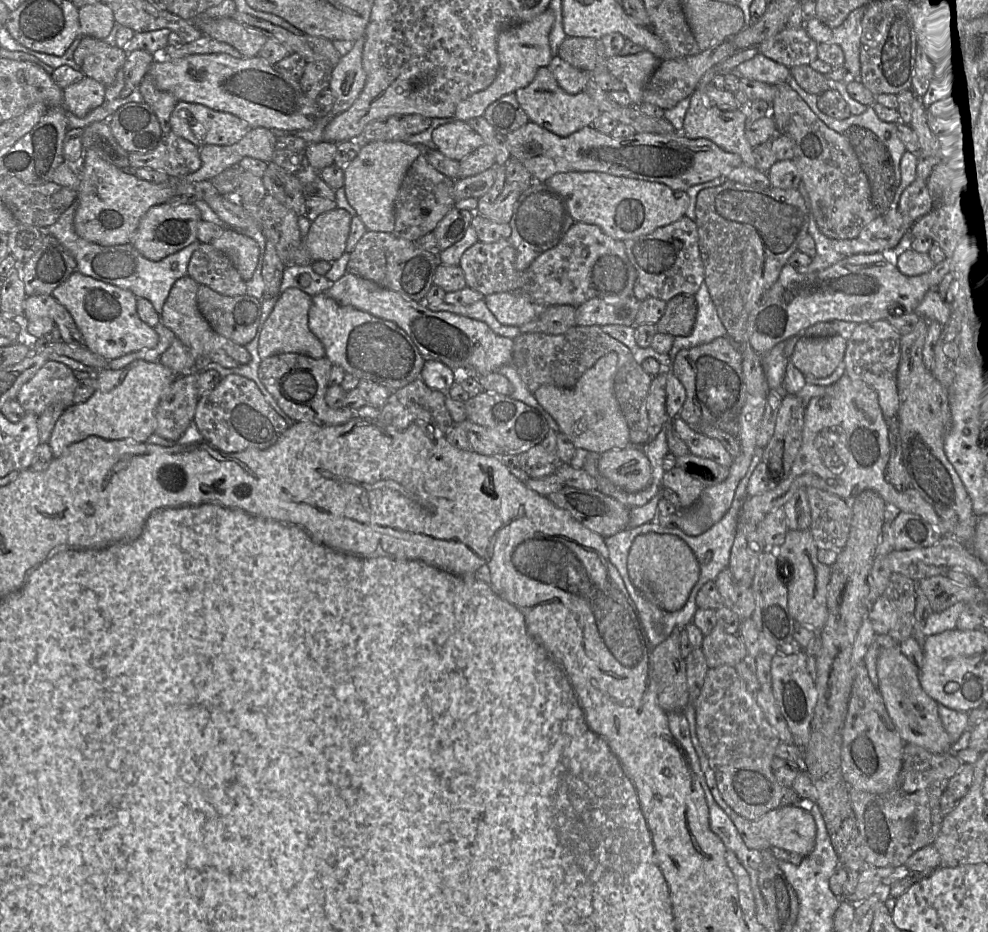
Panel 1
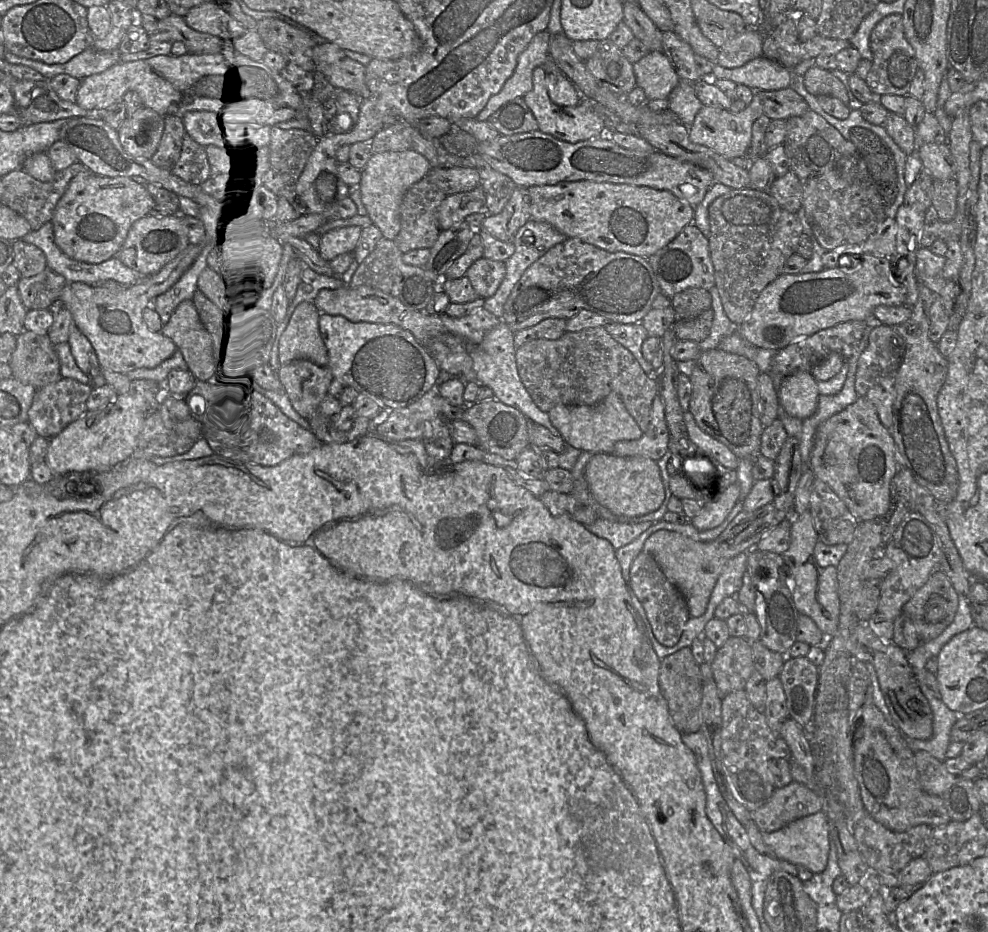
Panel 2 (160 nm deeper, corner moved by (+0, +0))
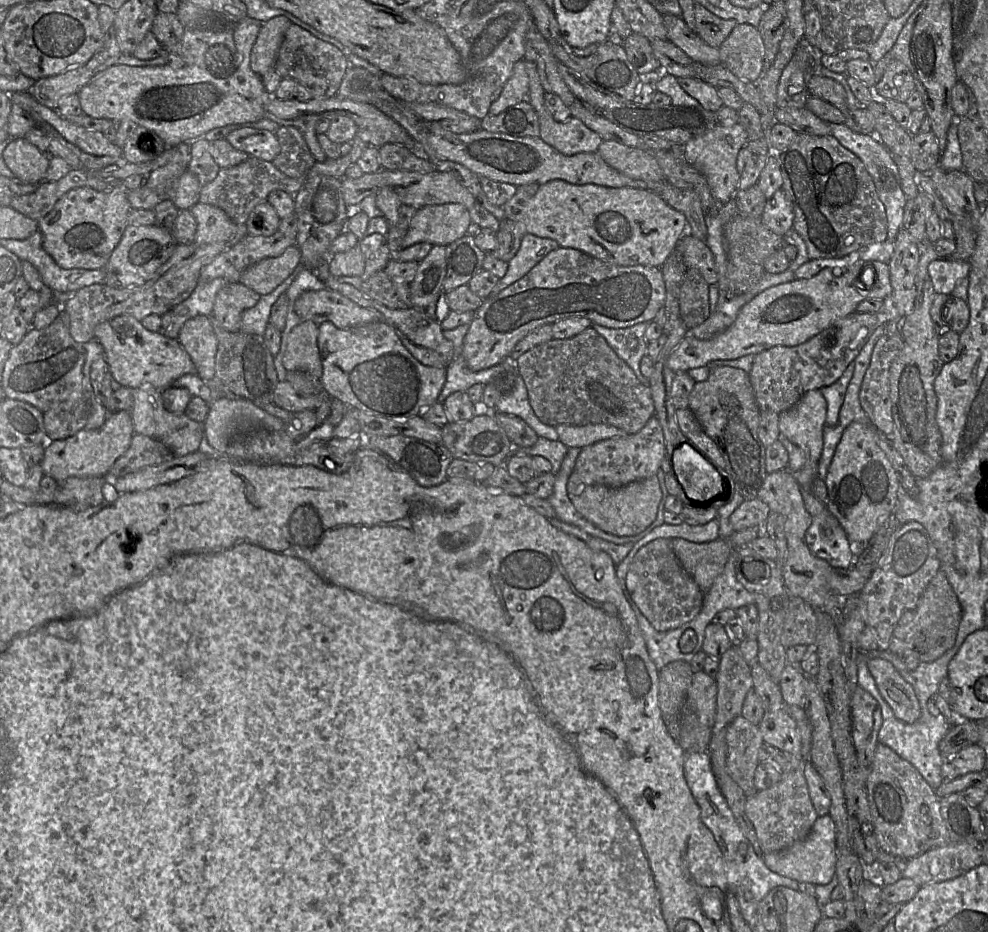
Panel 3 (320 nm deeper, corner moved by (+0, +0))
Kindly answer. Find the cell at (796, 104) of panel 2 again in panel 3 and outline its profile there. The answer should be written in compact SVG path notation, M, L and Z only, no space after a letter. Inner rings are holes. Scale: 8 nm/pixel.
M806 107L776 108L774 111L775 121L786 124L798 133L806 133L816 136L826 136L832 134L830 124Z

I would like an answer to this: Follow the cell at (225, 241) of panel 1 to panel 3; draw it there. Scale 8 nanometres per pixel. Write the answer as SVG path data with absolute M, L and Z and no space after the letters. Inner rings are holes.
M294 245L278 257L265 258L248 267L239 283L260 295L274 291L301 264L301 251Z

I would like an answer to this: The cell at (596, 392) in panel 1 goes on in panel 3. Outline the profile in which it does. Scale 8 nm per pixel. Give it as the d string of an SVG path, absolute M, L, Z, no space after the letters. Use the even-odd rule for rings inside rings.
M560 424L555 426L559 439L567 447L583 448L595 442L627 435L627 433L615 426L607 424L588 424L584 426L574 426Z

